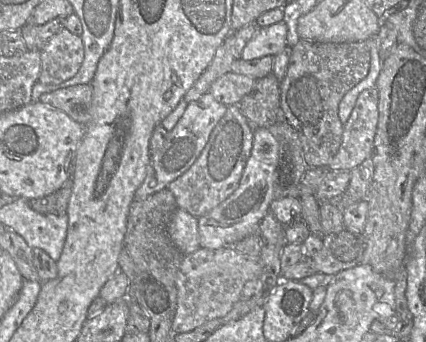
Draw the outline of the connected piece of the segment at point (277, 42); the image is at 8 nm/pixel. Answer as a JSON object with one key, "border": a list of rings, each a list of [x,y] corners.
{"border":[[[284,21],[260,27],[245,45],[241,58],[251,60],[280,53],[287,45],[287,30]]]}

